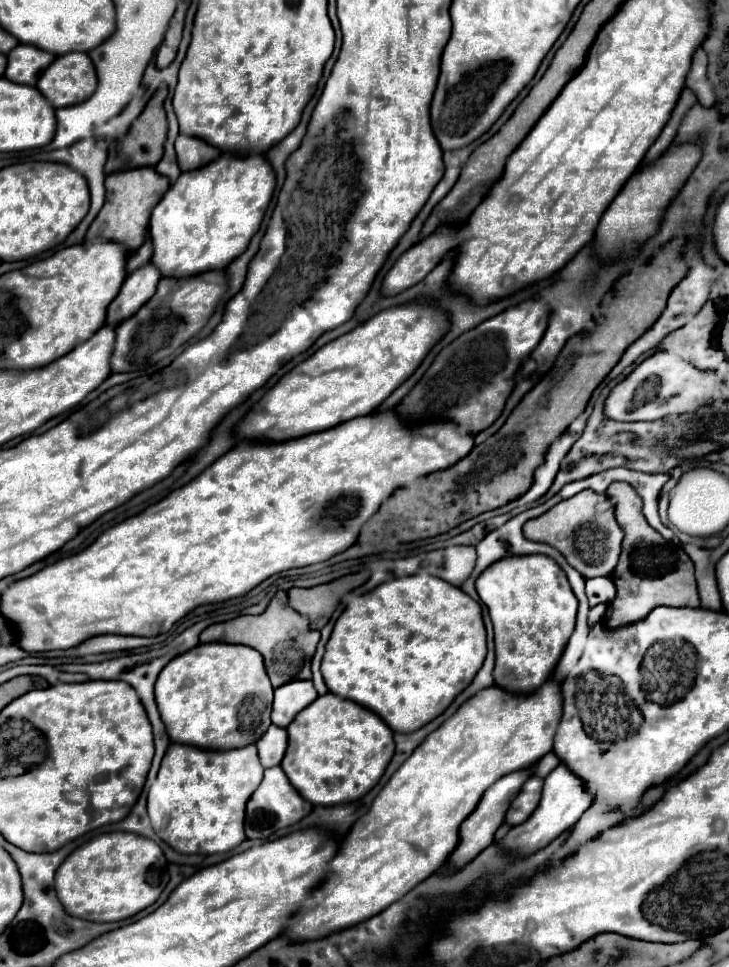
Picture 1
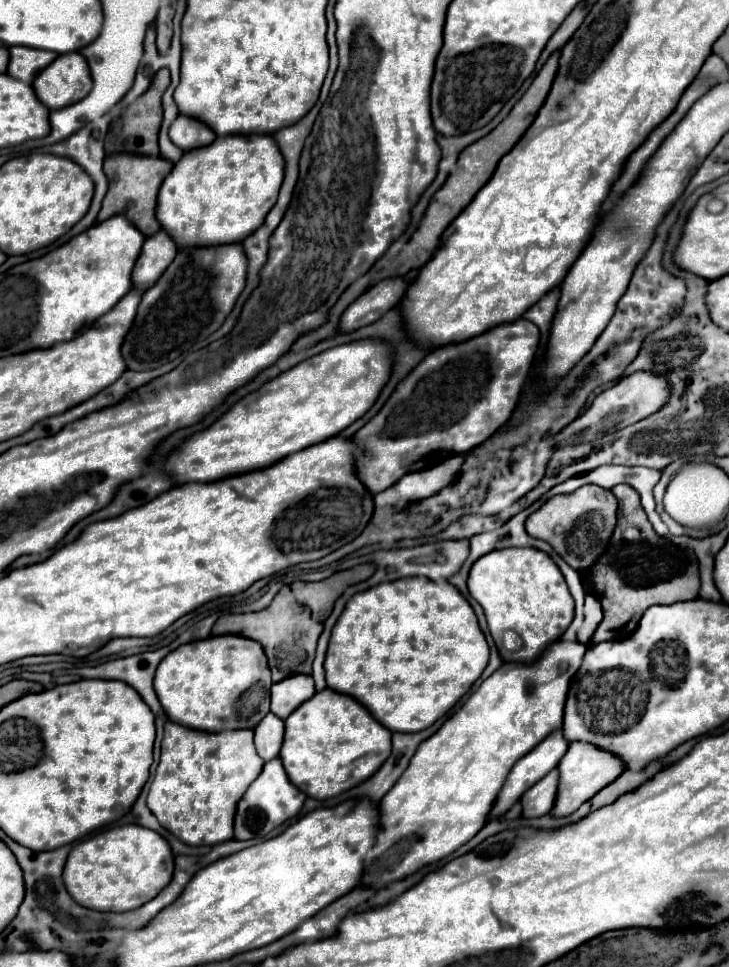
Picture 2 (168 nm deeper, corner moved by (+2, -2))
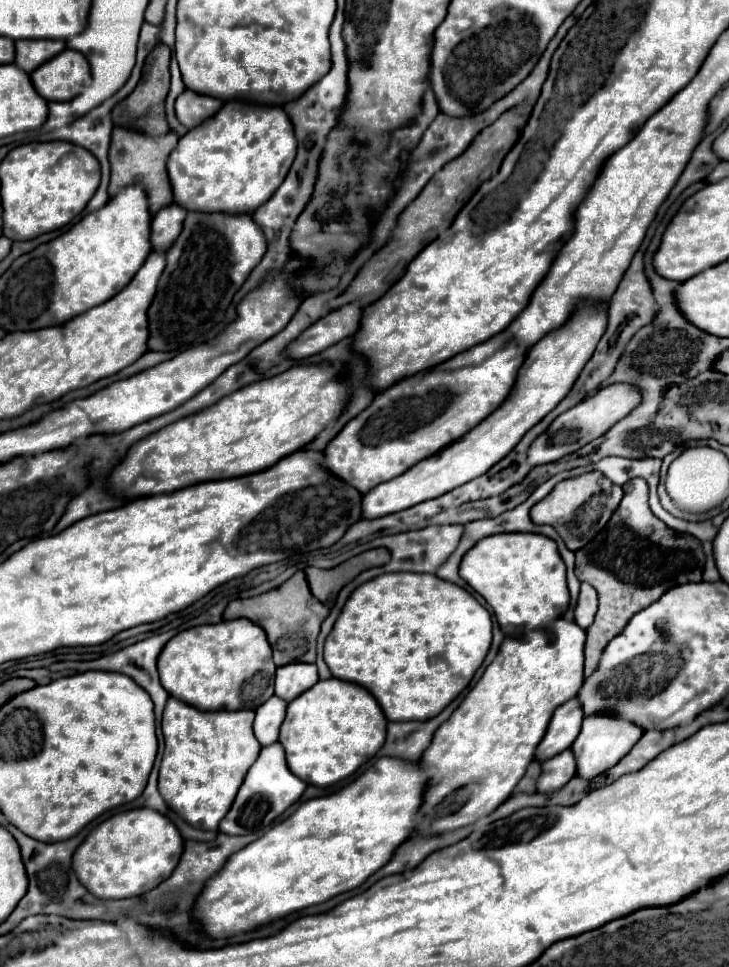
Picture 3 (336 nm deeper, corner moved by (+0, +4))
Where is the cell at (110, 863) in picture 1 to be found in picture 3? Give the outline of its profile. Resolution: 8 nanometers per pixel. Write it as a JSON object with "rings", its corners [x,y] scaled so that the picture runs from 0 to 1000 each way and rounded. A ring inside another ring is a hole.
{"rings":[[[206,835],[165,839],[129,855],[99,886],[99,897],[112,915],[137,930],[173,930],[195,926],[241,899],[252,880],[244,855]]]}

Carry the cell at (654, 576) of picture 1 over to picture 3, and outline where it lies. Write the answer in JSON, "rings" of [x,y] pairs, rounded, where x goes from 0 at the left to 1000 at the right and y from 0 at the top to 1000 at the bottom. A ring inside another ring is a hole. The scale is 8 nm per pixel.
{"rings":[[[872,493],[856,502],[856,516],[831,541],[831,545],[790,572],[790,597],[809,603],[820,611],[820,634],[804,650],[804,690],[801,700],[818,694],[829,669],[856,653],[856,646],[878,630],[889,628],[908,613],[927,605],[963,601],[966,570],[963,562],[944,553],[914,545],[889,524],[889,502]]]}

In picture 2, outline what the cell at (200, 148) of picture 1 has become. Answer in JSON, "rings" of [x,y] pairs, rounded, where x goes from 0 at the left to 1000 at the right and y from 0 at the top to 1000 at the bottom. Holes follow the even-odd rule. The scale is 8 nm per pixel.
{"rings":[[[244,119],[244,123],[236,127],[233,131],[233,144],[241,152],[247,152],[250,156],[263,156],[263,154],[274,154],[280,150],[288,150],[296,140],[274,125]]]}

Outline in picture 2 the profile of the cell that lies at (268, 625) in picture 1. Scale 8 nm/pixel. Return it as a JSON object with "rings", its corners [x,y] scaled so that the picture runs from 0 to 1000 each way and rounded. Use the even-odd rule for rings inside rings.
{"rings":[[[387,607],[381,615],[373,619],[370,628],[354,634],[335,634],[335,636],[307,636],[296,642],[291,648],[291,657],[332,657],[340,661],[354,663],[362,669],[362,675],[368,679],[370,692],[373,692],[373,704],[381,706],[387,702],[395,702],[401,698],[428,696],[428,684],[433,673],[433,663],[442,655],[442,644],[431,644],[425,640],[425,632],[420,632],[406,624],[398,607]]]}

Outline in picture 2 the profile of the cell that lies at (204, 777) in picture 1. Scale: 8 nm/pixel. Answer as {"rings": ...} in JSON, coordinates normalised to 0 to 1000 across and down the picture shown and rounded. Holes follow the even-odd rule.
{"rings":[[[230,746],[219,791],[203,818],[203,837],[217,851],[263,876],[299,874],[321,868],[318,845],[324,841],[324,828],[329,828],[335,816],[351,808],[362,793],[362,787],[348,775],[346,760],[343,754],[280,758]]]}

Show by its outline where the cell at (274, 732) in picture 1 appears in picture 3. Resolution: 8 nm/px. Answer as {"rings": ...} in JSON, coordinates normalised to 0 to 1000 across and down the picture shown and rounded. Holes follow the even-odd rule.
{"rings":[[[373,719],[359,731],[351,733],[348,744],[348,760],[357,766],[357,770],[373,770],[381,766],[381,756],[392,739],[392,725]]]}

